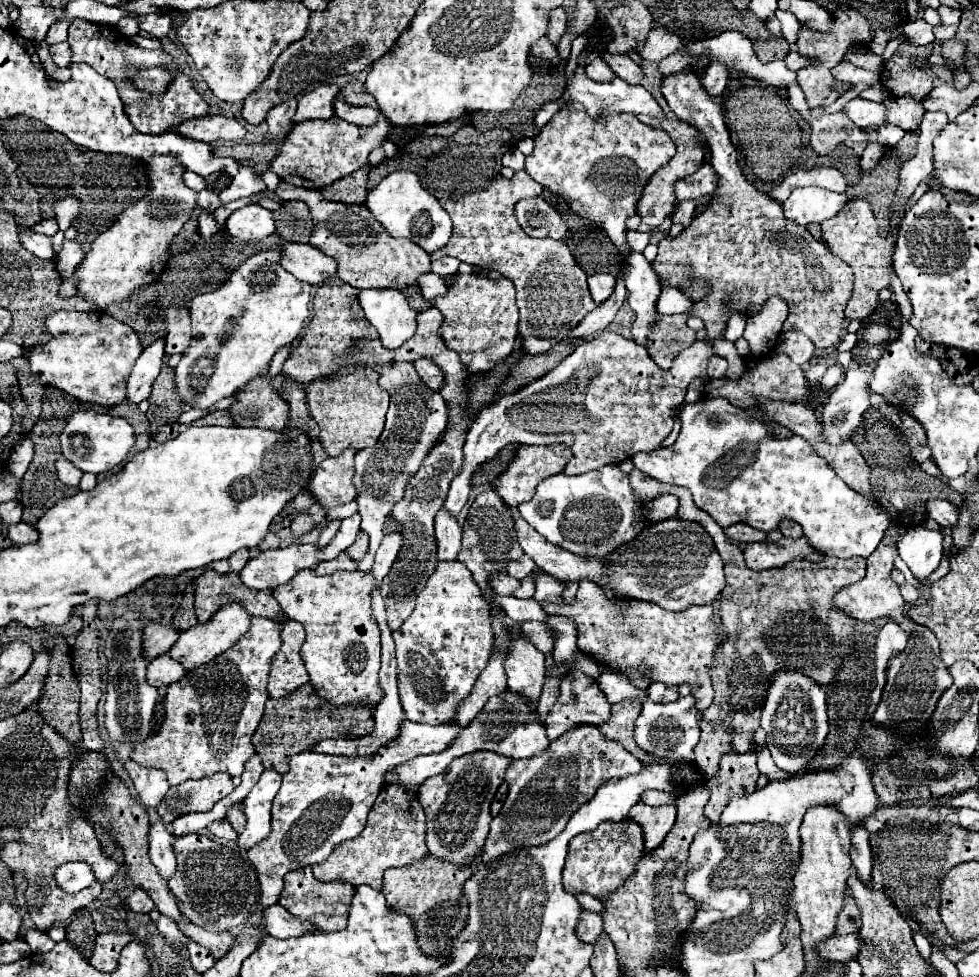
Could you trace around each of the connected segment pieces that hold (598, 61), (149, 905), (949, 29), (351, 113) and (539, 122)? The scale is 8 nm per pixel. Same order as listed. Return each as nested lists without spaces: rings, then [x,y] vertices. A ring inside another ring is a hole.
[[[603,56],[593,58],[593,60],[587,64],[585,74],[587,74],[587,78],[591,78],[591,80],[595,80],[595,82],[611,82],[611,80],[617,78],[615,72],[611,72],[611,68],[609,68],[609,64],[605,62]]]
[[[135,888],[135,890],[127,896],[125,902],[127,902],[127,906],[129,906],[133,912],[145,912],[145,914],[147,914],[147,912],[151,912],[151,910],[155,908],[149,892],[143,890],[143,888]]]
[[[939,24],[939,26],[933,28],[933,34],[935,34],[935,40],[937,40],[937,42],[953,38],[955,32],[957,32],[957,26],[943,26],[943,24]]]
[[[335,100],[335,114],[357,126],[375,126],[381,110],[371,106],[351,106],[343,100]]]
[[[549,102],[549,104],[545,104],[539,112],[537,112],[537,116],[535,116],[535,128],[537,130],[541,130],[551,118],[553,118],[553,114],[559,110],[559,104],[557,102]]]

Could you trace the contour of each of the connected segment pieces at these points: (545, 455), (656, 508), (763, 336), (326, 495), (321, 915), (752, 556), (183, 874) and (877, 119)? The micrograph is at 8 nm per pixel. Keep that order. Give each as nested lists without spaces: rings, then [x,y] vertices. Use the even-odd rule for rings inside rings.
[[[517,444],[515,456],[507,470],[497,476],[493,490],[503,498],[503,502],[511,508],[517,508],[523,502],[529,502],[535,494],[535,488],[541,480],[563,472],[565,464],[571,460],[571,450],[563,444],[551,444],[551,446],[527,446],[527,444]]]
[[[663,494],[655,500],[651,500],[651,504],[649,504],[651,522],[659,522],[659,520],[675,516],[677,508],[679,508],[679,498],[675,498],[673,494]]]
[[[773,296],[765,302],[763,310],[757,316],[747,320],[747,328],[743,334],[743,338],[747,338],[751,346],[749,352],[751,356],[747,362],[759,360],[761,354],[769,354],[775,348],[777,338],[781,334],[781,326],[787,320],[787,314],[789,314],[787,304],[781,298]]]
[[[345,450],[337,458],[325,458],[315,470],[315,480],[311,480],[311,498],[329,512],[337,504],[347,504],[355,500],[357,492],[351,482],[353,478],[353,450]]]
[[[311,866],[293,870],[285,876],[285,888],[279,896],[279,904],[289,910],[295,918],[313,924],[319,932],[343,930],[347,926],[347,908],[351,904],[351,896],[355,894],[355,886],[347,882],[319,882],[313,876]]]
[[[781,538],[779,542],[755,542],[745,546],[745,562],[751,570],[763,572],[769,568],[781,568],[793,560],[825,560],[827,554],[817,552],[807,538]]]
[[[185,834],[175,838],[175,852],[179,856],[179,868],[169,888],[177,896],[177,904],[189,922],[209,932],[229,932],[249,920],[259,906],[255,894],[259,882],[255,868],[241,858],[233,842],[219,842],[203,834]]]
[[[853,98],[845,104],[843,108],[849,118],[859,126],[859,128],[879,128],[889,124],[887,122],[887,108],[881,102],[871,102],[871,100],[863,100],[863,98]]]

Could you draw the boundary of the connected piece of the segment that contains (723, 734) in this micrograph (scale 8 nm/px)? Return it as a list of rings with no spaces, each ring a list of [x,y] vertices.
[[[699,714],[699,728],[701,728],[701,740],[695,746],[695,764],[705,776],[713,776],[719,768],[719,760],[725,754],[733,752],[731,732],[719,724],[713,724],[705,720]]]

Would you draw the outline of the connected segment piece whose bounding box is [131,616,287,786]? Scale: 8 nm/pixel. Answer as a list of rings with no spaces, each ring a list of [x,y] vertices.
[[[253,616],[251,632],[243,640],[211,662],[193,668],[183,680],[171,684],[165,696],[165,718],[159,732],[135,746],[131,758],[137,764],[163,770],[171,786],[189,778],[199,780],[215,772],[239,776],[243,764],[255,754],[251,736],[269,700],[269,668],[273,654],[279,652],[283,644],[281,632],[285,622],[285,616],[279,620]]]

